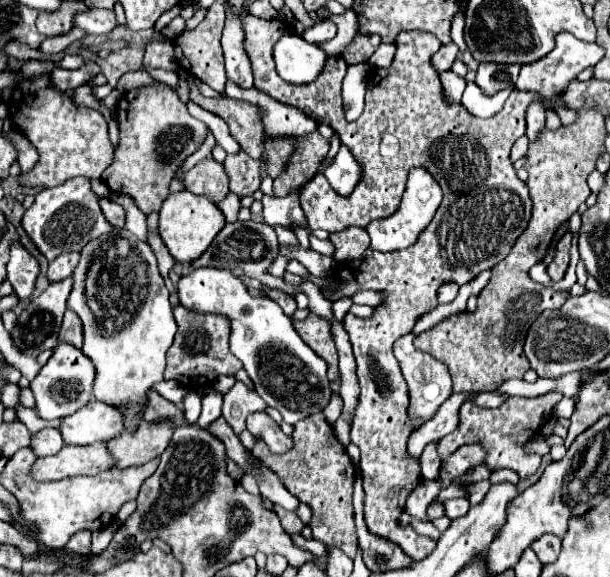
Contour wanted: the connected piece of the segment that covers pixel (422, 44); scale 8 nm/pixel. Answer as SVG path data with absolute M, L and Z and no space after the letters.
M247 16L243 20L245 28L245 48L251 58L253 66L253 76L255 76L255 88L269 94L271 98L295 106L303 110L307 116L311 116L315 122L327 122L343 140L345 146L349 146L359 162L363 164L363 178L353 190L351 196L339 196L333 192L333 188L327 184L327 178L323 174L317 174L301 192L301 206L305 210L307 222L313 230L321 228L327 232L339 232L347 226L367 226L369 222L377 218L387 218L391 216L399 204L401 196L405 192L407 184L407 174L411 166L421 166L425 168L441 186L443 190L443 202L431 220L431 224L421 232L419 240L411 248L402 249L394 252L377 252L369 247L359 260L337 263L333 278L345 280L345 288L339 290L335 296L331 296L327 290L323 294L329 300L337 300L343 296L351 296L360 290L383 290L387 294L387 300L377 306L377 312L371 318L357 318L348 313L343 318L343 326L349 332L351 344L353 344L353 354L357 360L357 378L361 386L359 394L359 404L355 408L355 416L351 420L351 442L361 448L361 470L363 470L363 488L365 488L365 522L367 528L383 538L393 540L399 544L411 558L423 560L429 556L435 548L435 542L427 536L419 536L411 526L401 528L399 516L405 508L405 500L409 492L419 484L421 478L421 468L419 460L411 458L407 454L407 438L409 434L421 426L421 420L411 420L407 414L409 406L409 394L407 394L407 384L401 376L399 364L393 356L393 342L401 338L403 334L409 334L413 328L413 322L425 314L431 312L437 306L437 288L443 282L457 282L459 286L467 284L473 280L481 270L493 268L499 264L515 244L517 236L527 228L527 222L531 218L531 198L527 192L525 182L521 182L515 174L515 168L509 160L509 150L517 138L525 134L525 112L531 102L541 100L545 108L551 108L551 100L543 100L535 92L519 92L517 88L511 92L507 98L507 104L503 106L501 112L497 112L491 118L477 118L473 116L461 102L449 102L443 94L441 78L439 72L435 72L435 66L431 64L433 54L441 48L441 42L437 36L431 36L429 32L421 30L403 30L401 36L397 38L395 46L395 58L389 68L373 68L369 76L369 86L367 86L367 98L365 98L365 112L359 116L355 122L345 120L343 112L343 101L341 96L342 81L347 70L347 62L337 56L329 58L325 64L323 74L319 80L307 84L307 86L297 86L297 84L287 84L285 80L279 78L275 72L275 62L271 56L271 48L275 46L275 40L281 36L291 33L289 26L275 18L275 20L263 20L257 16Z

